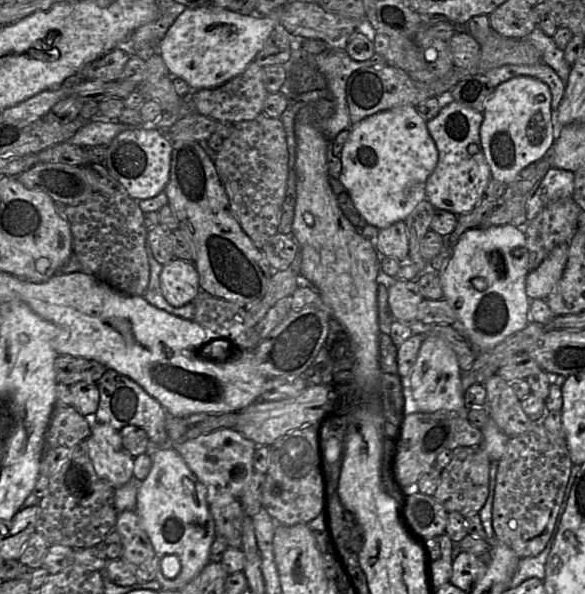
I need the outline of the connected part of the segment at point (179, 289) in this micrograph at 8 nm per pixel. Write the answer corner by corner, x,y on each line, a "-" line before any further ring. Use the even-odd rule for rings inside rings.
175,257
163,265
160,287
162,295
173,307
183,307
194,301
201,292
194,263

